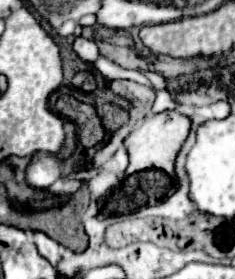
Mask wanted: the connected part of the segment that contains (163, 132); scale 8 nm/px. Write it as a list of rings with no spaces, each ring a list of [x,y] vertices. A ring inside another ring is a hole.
[[[166,110],[162,114],[154,114],[144,118],[144,122],[132,130],[132,134],[124,140],[128,154],[130,154],[130,166],[126,170],[126,174],[134,174],[134,172],[142,172],[142,170],[150,170],[150,168],[158,168],[164,170],[168,176],[176,178],[174,174],[174,160],[184,144],[184,140],[188,138],[192,128],[192,120],[176,110]]]

